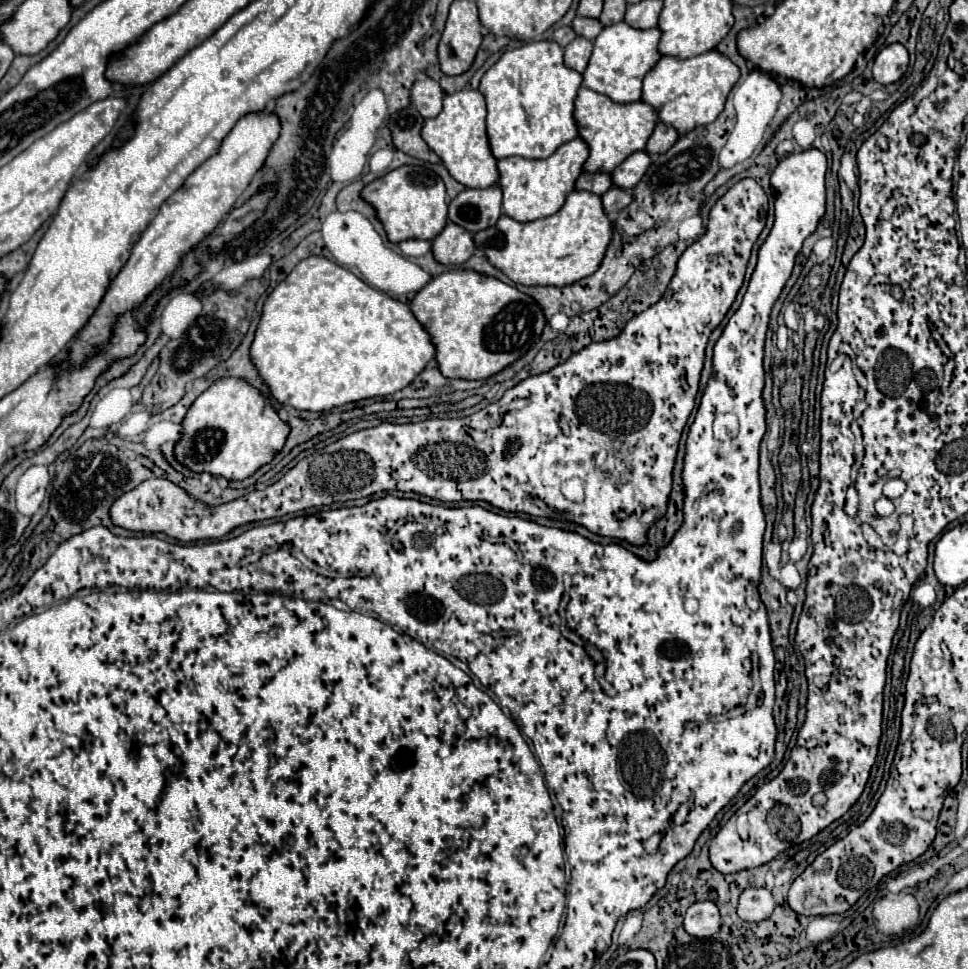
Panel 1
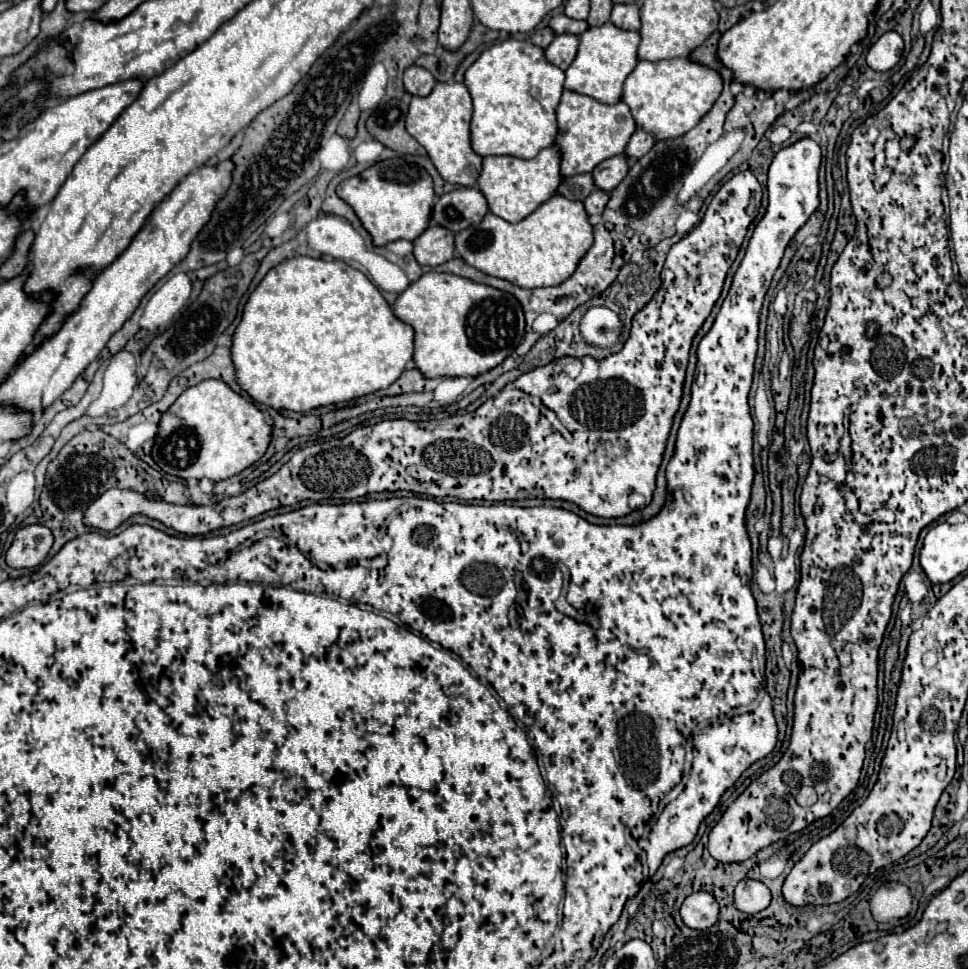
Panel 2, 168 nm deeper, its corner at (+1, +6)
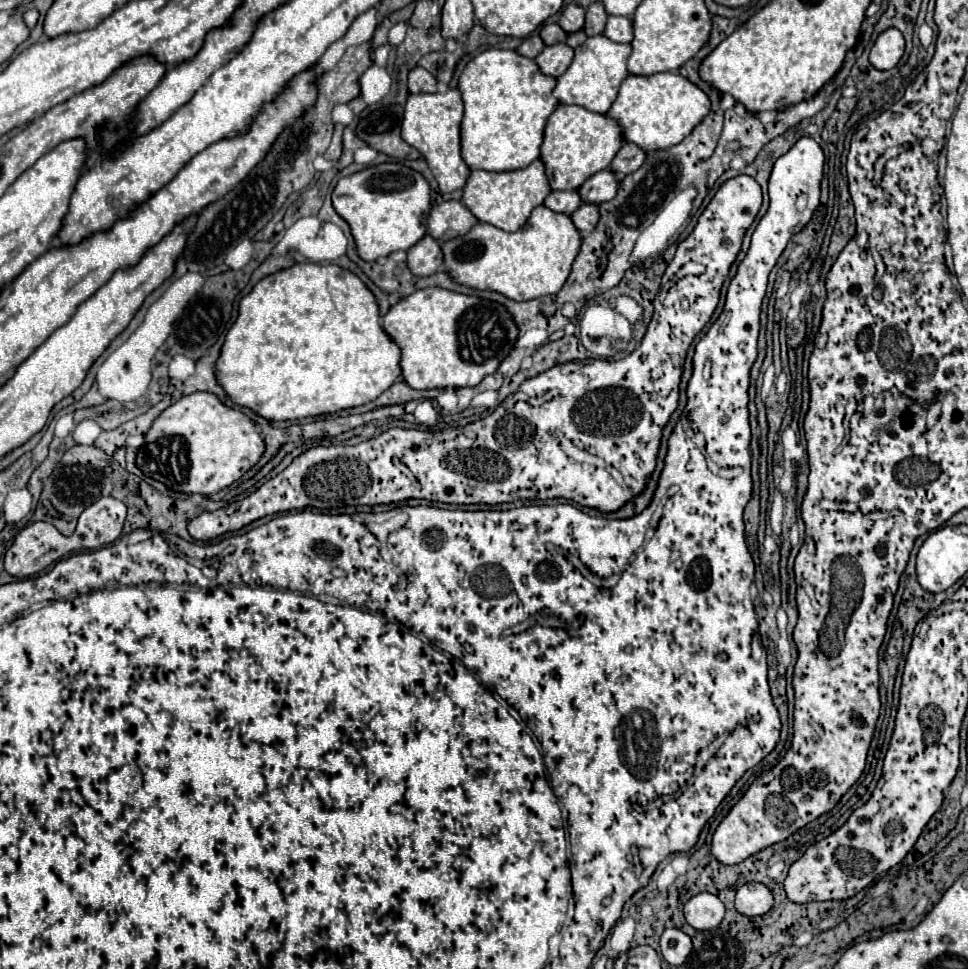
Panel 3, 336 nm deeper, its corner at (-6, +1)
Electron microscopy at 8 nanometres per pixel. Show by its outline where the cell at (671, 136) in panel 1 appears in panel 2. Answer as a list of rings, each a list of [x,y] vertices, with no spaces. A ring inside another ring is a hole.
[[[637,130],[637,132],[631,136],[625,154],[627,154],[631,160],[639,160],[641,156],[645,156],[645,154],[653,148],[653,144],[655,144],[655,136],[653,136],[653,134],[649,134],[649,132],[645,132],[645,130]]]

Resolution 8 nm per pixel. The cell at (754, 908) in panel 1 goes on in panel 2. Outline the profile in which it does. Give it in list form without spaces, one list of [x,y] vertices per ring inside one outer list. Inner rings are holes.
[[[741,880],[735,888],[735,908],[745,914],[757,914],[771,902],[769,888],[759,880]]]

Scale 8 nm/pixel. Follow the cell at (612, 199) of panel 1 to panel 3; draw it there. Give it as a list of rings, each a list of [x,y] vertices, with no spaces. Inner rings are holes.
[[[580,205],[580,207],[570,215],[570,219],[572,219],[574,227],[576,227],[582,235],[588,235],[588,233],[596,227],[596,223],[598,223],[598,219],[600,219],[598,207],[596,207],[596,205]]]

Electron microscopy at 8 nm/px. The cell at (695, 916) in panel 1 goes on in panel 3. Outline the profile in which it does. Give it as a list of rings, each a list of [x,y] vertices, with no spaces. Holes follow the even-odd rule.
[[[698,893],[684,905],[684,917],[694,929],[708,931],[720,925],[724,917],[724,905],[712,893]]]

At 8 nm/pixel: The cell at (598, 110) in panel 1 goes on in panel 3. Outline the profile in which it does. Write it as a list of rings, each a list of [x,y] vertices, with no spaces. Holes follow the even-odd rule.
[[[558,105],[546,121],[544,141],[540,145],[540,161],[544,163],[550,189],[578,189],[588,177],[610,167],[620,145],[620,129],[608,117],[578,105]]]

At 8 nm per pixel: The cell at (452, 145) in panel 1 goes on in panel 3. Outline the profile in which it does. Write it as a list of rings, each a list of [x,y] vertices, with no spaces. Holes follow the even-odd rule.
[[[450,89],[446,93],[408,95],[408,101],[404,105],[402,139],[424,155],[442,193],[462,189],[470,173],[468,165],[460,157],[460,117],[462,115],[464,115],[464,105],[460,101],[458,89]]]

